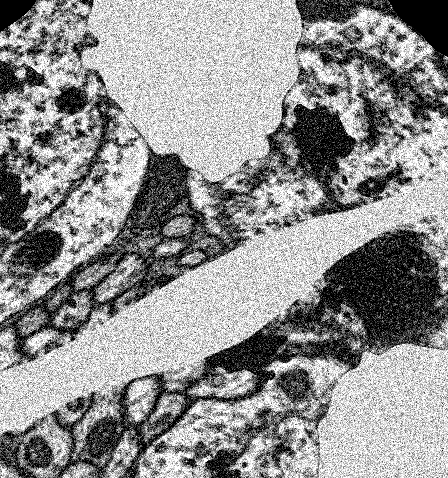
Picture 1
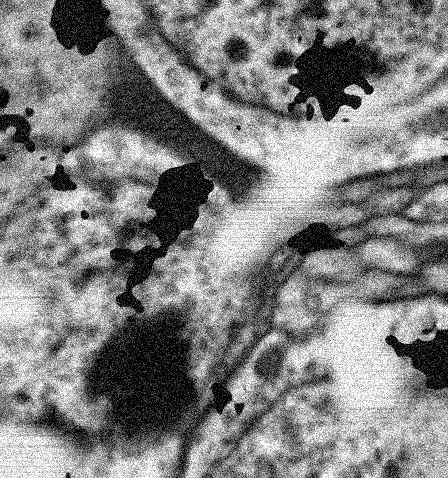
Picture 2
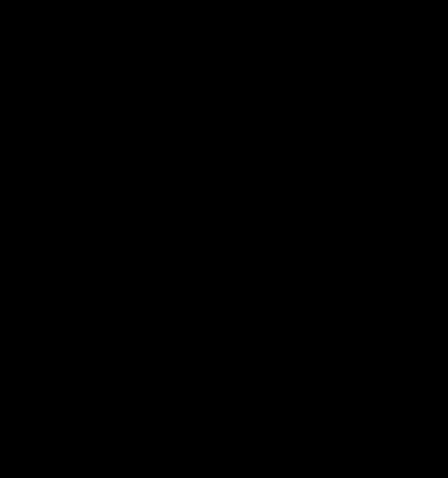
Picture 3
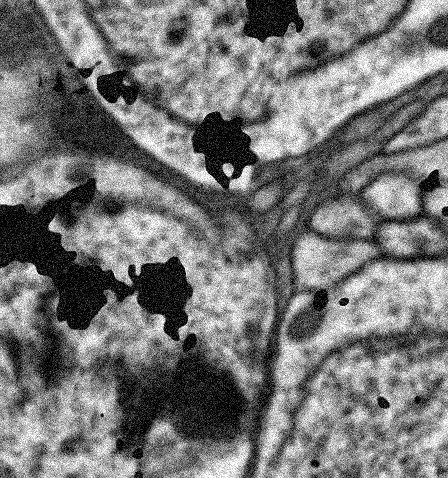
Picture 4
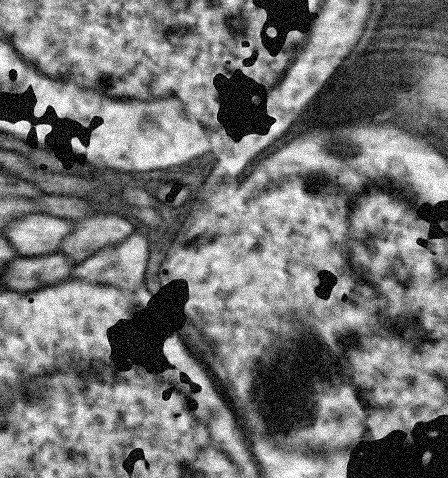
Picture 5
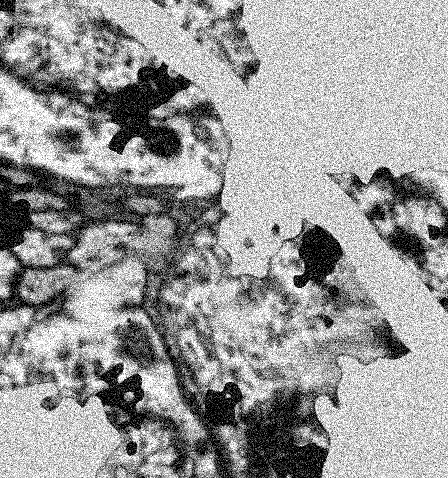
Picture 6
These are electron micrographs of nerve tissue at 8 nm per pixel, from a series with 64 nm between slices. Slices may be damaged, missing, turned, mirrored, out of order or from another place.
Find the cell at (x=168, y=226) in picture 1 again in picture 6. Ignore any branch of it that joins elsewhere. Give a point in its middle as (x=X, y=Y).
(x=159, y=224)

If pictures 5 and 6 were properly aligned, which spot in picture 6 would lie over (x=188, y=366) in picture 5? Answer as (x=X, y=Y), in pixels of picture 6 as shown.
(x=182, y=404)

